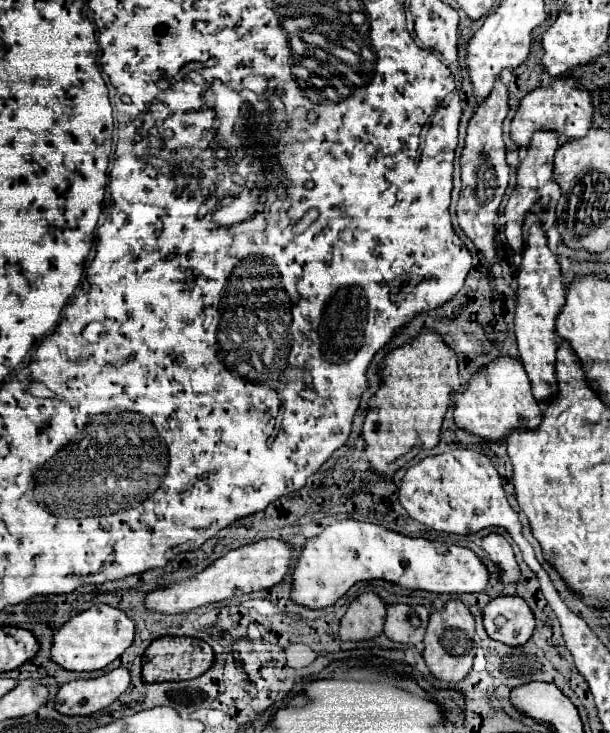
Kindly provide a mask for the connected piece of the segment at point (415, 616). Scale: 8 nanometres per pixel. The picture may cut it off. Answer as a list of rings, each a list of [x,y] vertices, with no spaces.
[[[389,604],[385,618],[385,636],[389,640],[415,646],[423,640],[429,610],[421,604]]]

